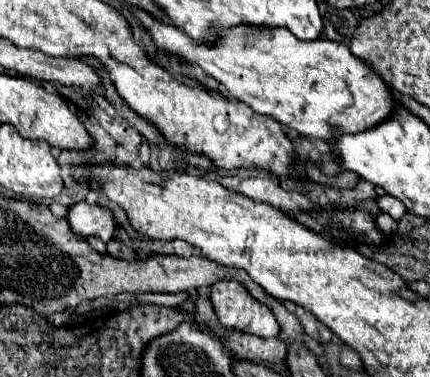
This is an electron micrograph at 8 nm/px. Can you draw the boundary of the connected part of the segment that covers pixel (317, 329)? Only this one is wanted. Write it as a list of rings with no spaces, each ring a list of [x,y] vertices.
[[[284,302],[284,306],[286,306],[292,314],[296,314],[296,318],[300,320],[300,324],[302,324],[302,328],[304,328],[304,332],[306,332],[308,336],[312,336],[312,338],[318,340],[318,342],[330,342],[332,330],[330,330],[328,326],[324,326],[316,316],[312,316],[312,312],[300,308],[300,306],[294,304],[294,302]]]

